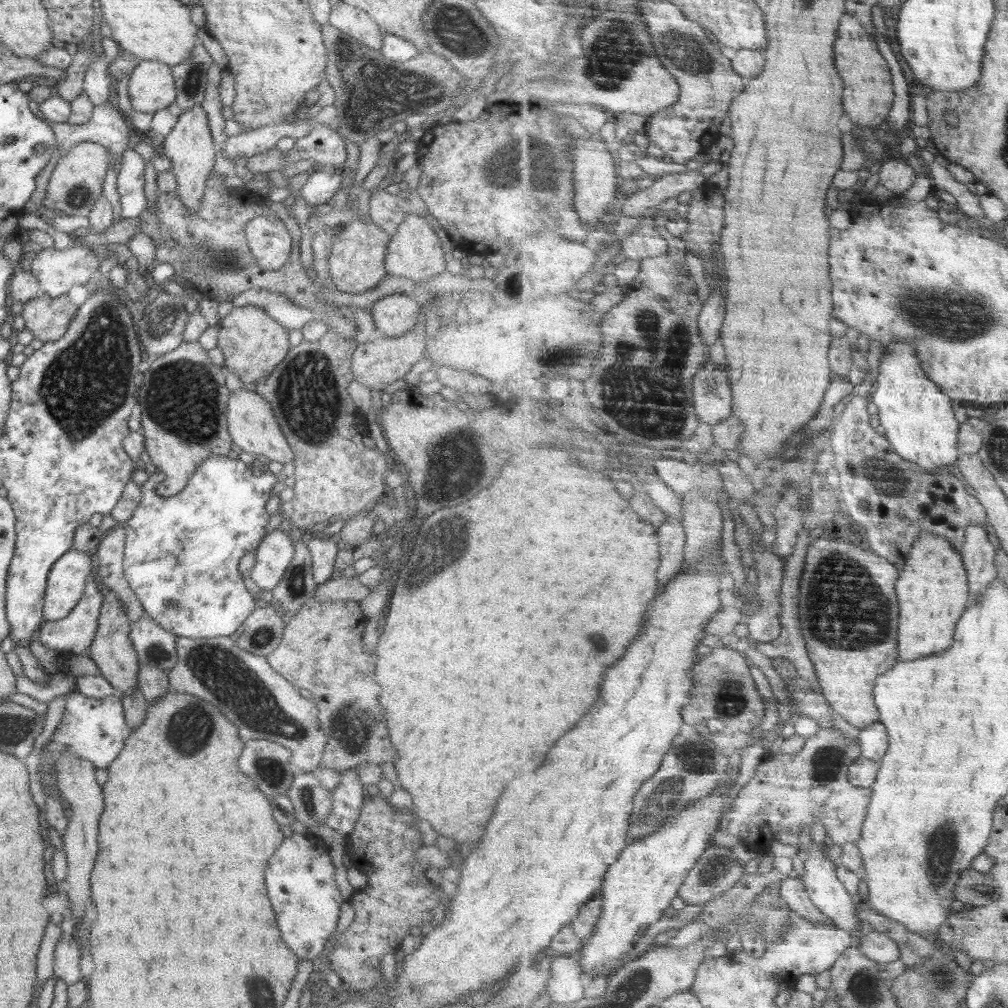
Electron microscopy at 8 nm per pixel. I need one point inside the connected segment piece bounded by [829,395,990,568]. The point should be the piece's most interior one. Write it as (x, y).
(896, 500)

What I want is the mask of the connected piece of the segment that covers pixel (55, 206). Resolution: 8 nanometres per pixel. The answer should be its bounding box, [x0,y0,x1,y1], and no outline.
[43,141,109,216]

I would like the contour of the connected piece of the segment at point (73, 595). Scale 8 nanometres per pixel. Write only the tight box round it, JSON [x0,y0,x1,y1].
[44,549,93,621]

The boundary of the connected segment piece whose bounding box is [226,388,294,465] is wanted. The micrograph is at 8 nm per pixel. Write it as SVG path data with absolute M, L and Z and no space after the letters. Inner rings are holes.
M243 388L237 392L231 392L227 406L227 428L230 430L230 436L232 440L244 450L244 452L250 452L250 454L264 454L264 456L258 456L258 458L264 461L285 463L292 462L294 458L294 452L290 450L284 433L280 428L274 414L272 414L272 408L266 400L262 400L256 392L250 392Z

